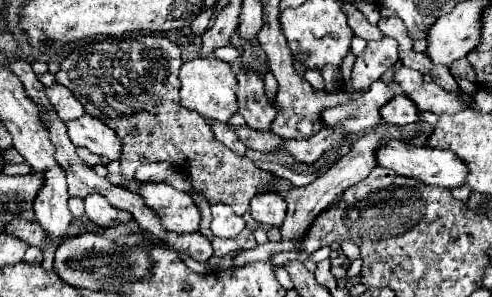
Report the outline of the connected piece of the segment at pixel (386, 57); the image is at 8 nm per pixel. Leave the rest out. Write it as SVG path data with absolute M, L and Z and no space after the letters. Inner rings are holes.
M383 36L381 40L373 40L367 44L363 54L357 56L353 64L353 76L351 76L351 90L367 90L371 82L379 80L381 74L391 68L399 60L399 50L395 40L391 36Z

